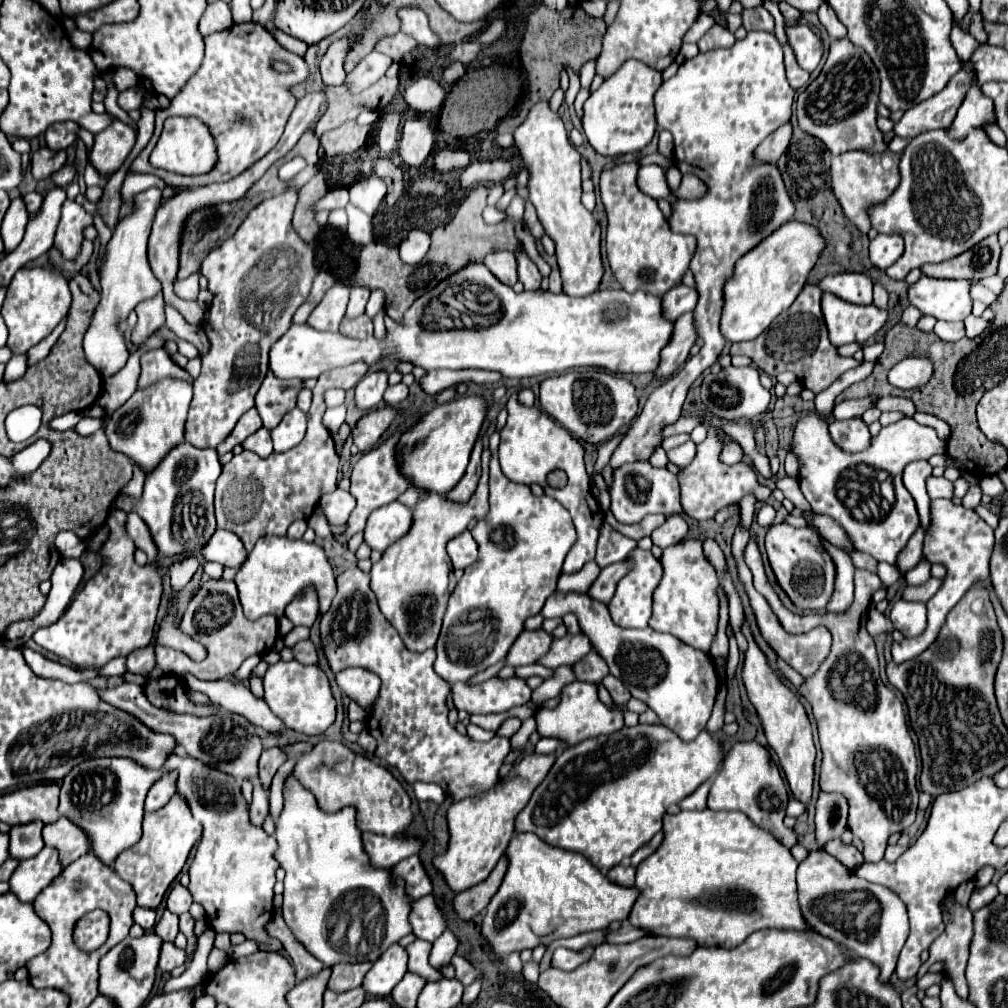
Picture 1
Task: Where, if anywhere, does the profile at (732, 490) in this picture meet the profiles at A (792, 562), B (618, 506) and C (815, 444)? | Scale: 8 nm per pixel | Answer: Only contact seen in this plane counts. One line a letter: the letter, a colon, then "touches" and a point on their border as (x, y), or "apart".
A: apart
B: touches (679, 494)
C: apart

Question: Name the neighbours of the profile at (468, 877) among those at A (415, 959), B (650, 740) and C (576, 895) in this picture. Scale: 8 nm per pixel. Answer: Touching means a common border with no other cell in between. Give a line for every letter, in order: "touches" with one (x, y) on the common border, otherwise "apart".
A: apart
B: touches (531, 794)
C: touches (509, 843)

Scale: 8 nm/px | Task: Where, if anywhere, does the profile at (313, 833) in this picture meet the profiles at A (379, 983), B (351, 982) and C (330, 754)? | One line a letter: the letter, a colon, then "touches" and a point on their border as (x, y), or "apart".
A: touches (385, 951)
B: touches (353, 962)
C: touches (324, 809)

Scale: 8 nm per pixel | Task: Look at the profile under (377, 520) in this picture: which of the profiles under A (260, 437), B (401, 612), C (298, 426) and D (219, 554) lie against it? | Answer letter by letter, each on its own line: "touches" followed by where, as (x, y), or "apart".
A: apart
B: touches (403, 535)
C: apart
D: apart

